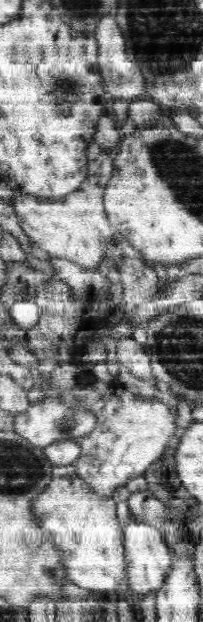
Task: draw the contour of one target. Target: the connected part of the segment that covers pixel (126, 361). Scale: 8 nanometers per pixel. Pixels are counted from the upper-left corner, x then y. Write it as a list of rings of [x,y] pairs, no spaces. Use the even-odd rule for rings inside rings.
[[[129,337],[119,341],[114,350],[117,361],[125,365],[131,374],[139,380],[147,380],[153,377],[150,356],[143,348],[145,346]]]

